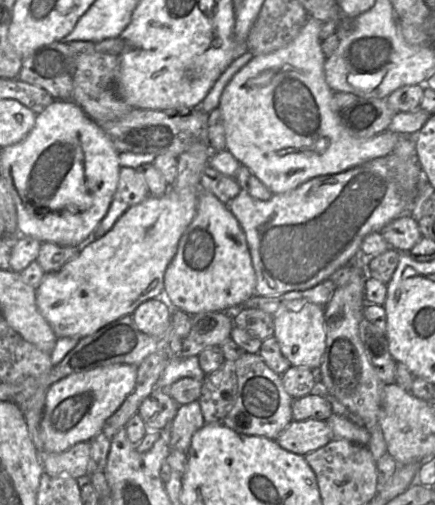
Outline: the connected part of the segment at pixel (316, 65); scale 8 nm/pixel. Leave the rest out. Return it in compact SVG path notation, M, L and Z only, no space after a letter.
M309 17L298 36L289 45L266 55L254 56L232 77L220 97L218 108L223 118L226 150L229 151L241 165L247 167L274 195L290 192L315 177L341 173L376 158L385 157L394 149L400 139L401 134L390 131L383 132L370 138L355 138L351 136L344 127L341 121L340 110L337 108L334 100L334 92L325 80L324 64L326 57L322 51L320 40L322 24L322 21L314 17Z

